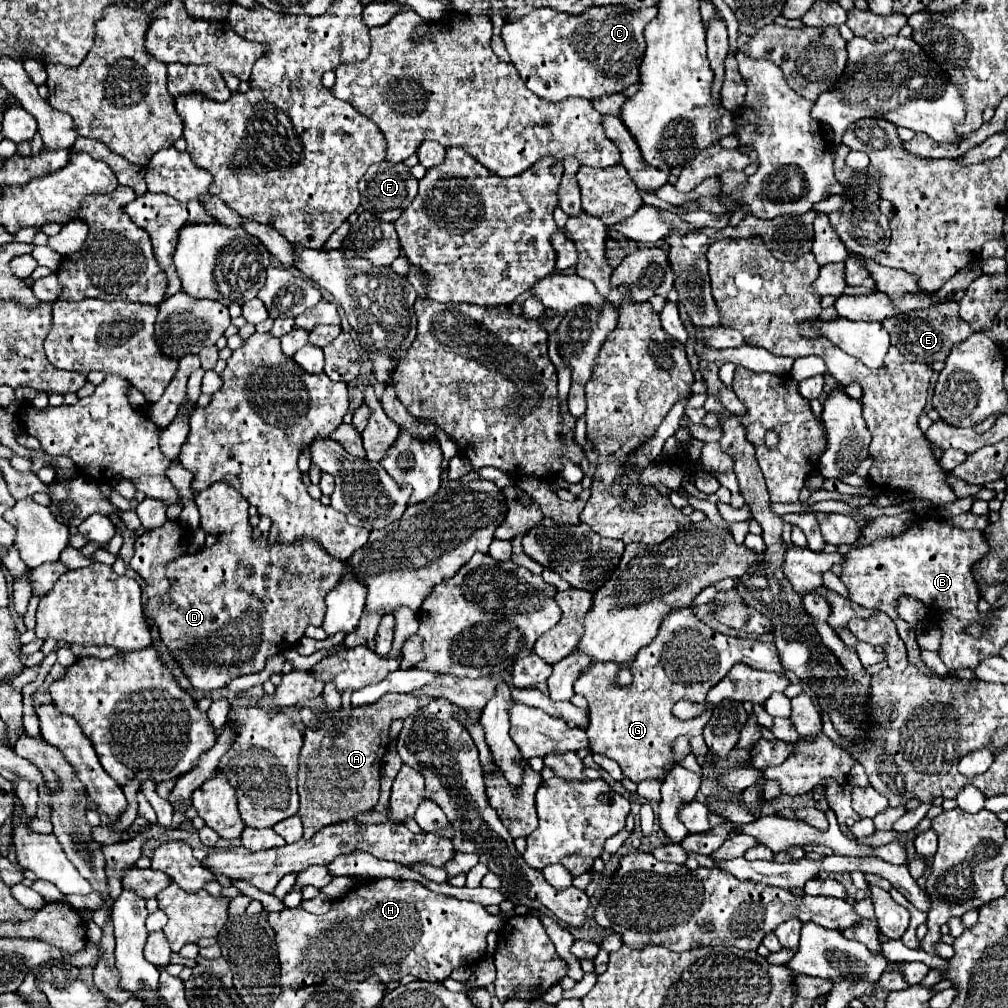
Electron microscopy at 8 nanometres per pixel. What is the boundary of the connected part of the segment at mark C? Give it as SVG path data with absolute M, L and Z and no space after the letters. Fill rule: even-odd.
M621 5L593 7L587 9L581 17L569 17L567 13L557 13L551 9L535 9L533 13L529 13L519 21L505 23L501 29L501 37L521 79L535 95L553 103L563 101L567 97L597 99L601 95L621 93L623 89L639 81L639 65L645 53L643 29L655 15L657 15L657 7L629 11Z

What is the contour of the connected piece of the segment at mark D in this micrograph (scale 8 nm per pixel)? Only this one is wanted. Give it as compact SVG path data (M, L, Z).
M223 481L197 493L195 503L201 513L201 527L209 531L209 535L215 535L217 543L167 563L167 579L171 581L171 589L162 597L148 600L145 623L149 627L154 625L159 628L161 641L179 661L193 687L209 693L225 687L229 681L241 675L259 673L265 667L267 657L279 653L281 647L283 651L291 649L301 635L305 635L309 623L319 627L325 617L323 599L341 579L343 561L329 557L329 553L325 553L325 549L311 539L301 539L295 543L277 541L273 545L269 545L269 541L263 537L253 539L245 497Z

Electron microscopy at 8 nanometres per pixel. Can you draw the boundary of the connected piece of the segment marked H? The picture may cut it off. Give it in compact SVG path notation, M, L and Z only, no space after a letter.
M377 879L369 885L351 889L343 899L333 901L325 915L307 913L303 907L285 907L279 913L269 913L269 925L275 931L277 955L281 963L281 989L301 989L325 979L355 979L365 981L377 975L383 983L399 981L407 973L425 981L443 981L457 967L473 967L485 955L487 933L499 931L505 925L501 913L491 915L481 903L459 901L441 893L433 893L415 881Z

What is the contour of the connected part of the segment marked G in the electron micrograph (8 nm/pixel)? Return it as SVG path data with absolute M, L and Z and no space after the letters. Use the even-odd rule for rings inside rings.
M677 609L669 613L655 639L639 649L631 661L633 681L629 687L615 685L615 665L611 665L611 661L597 661L575 681L575 693L589 701L587 737L591 751L615 759L621 765L623 775L635 783L665 777L663 767L673 763L671 741L679 735L689 739L693 755L707 755L709 749L701 733L711 715L703 713L689 721L677 721L671 709L681 699L705 703L707 691L717 685L735 663L745 663L759 671L785 673L773 643L717 633L701 623L691 609Z

